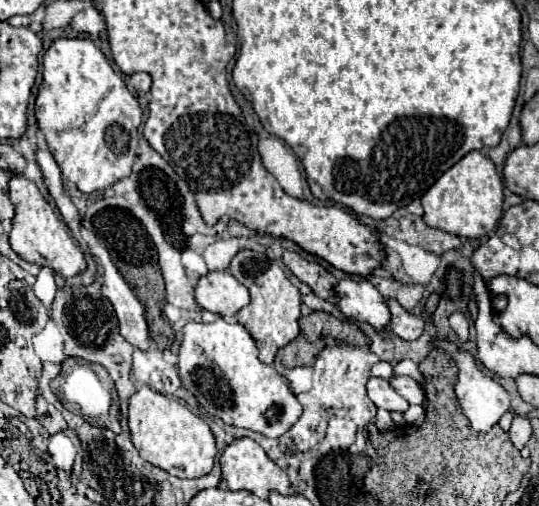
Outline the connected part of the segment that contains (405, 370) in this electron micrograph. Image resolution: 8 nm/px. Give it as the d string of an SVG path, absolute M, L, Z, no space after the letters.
M403 359L403 361L399 361L395 367L393 367L393 375L409 375L409 377L413 377L421 387L425 387L425 379L421 377L421 371L419 371L419 365L415 363L415 361L411 361L411 359Z

